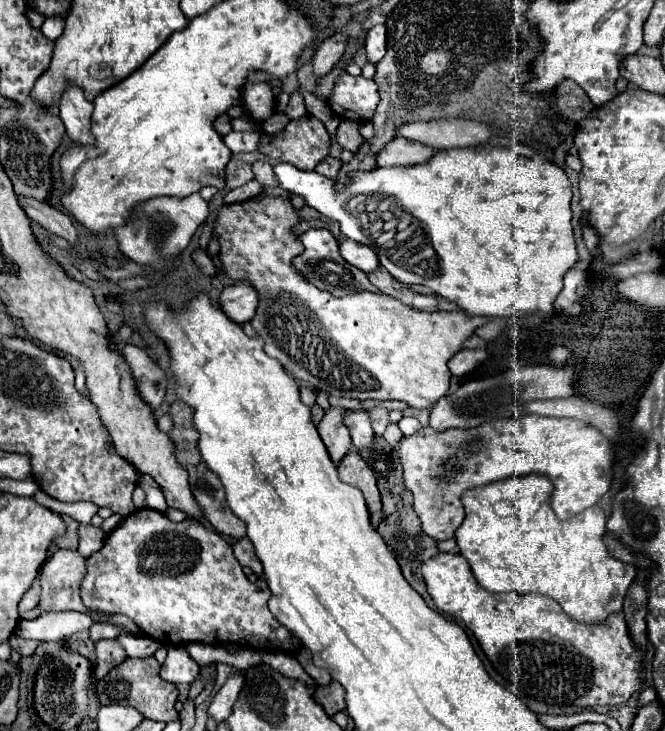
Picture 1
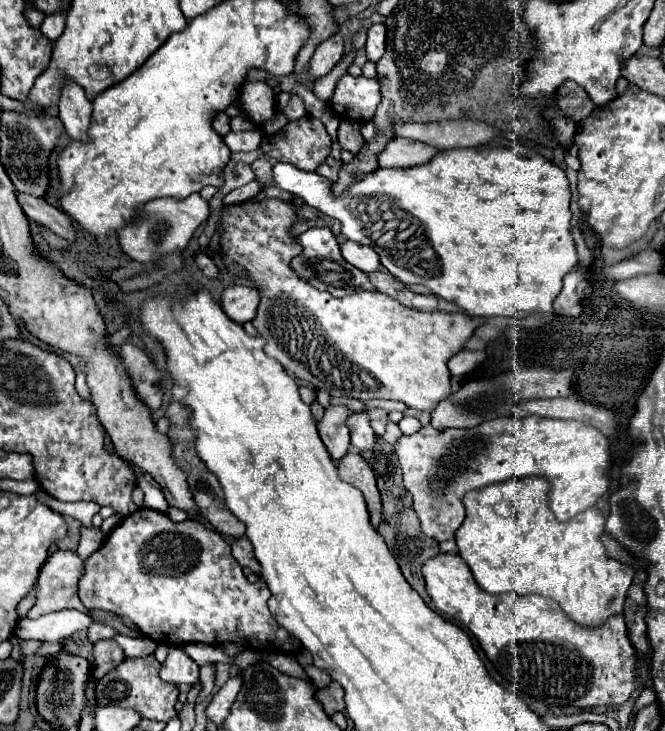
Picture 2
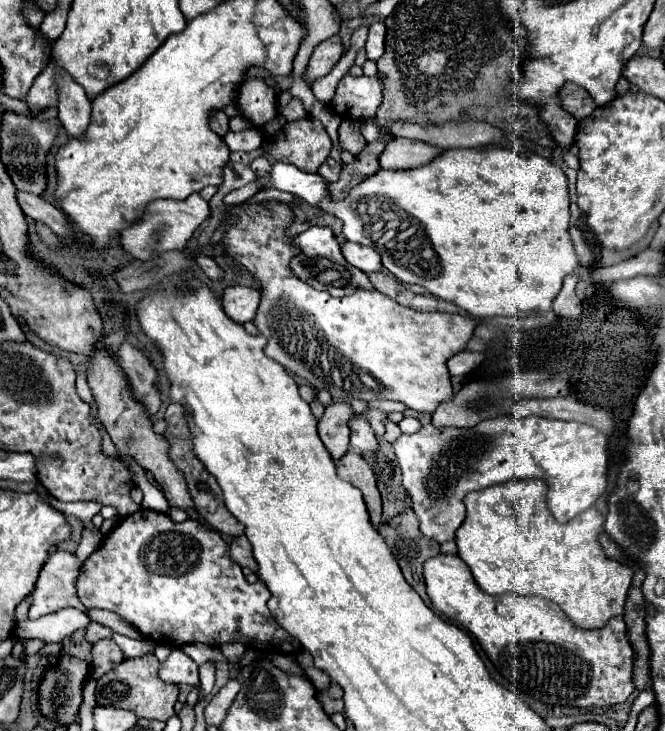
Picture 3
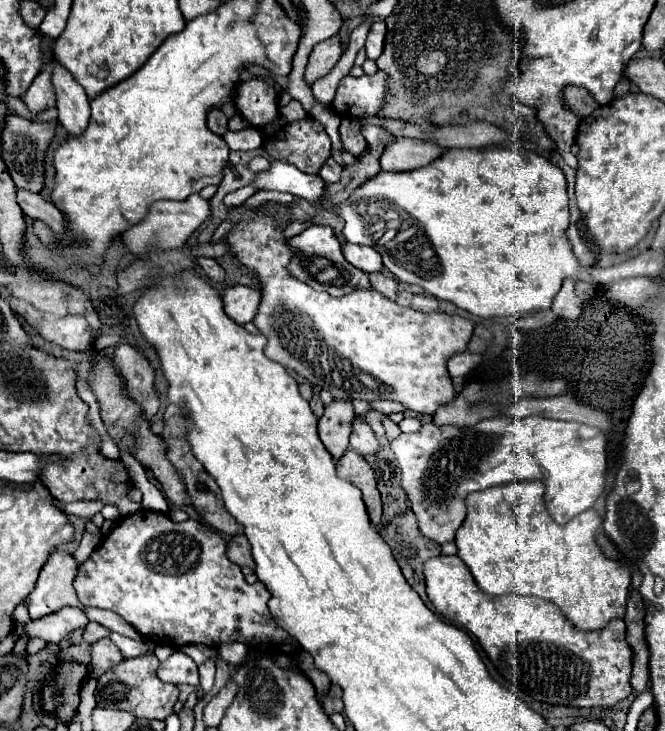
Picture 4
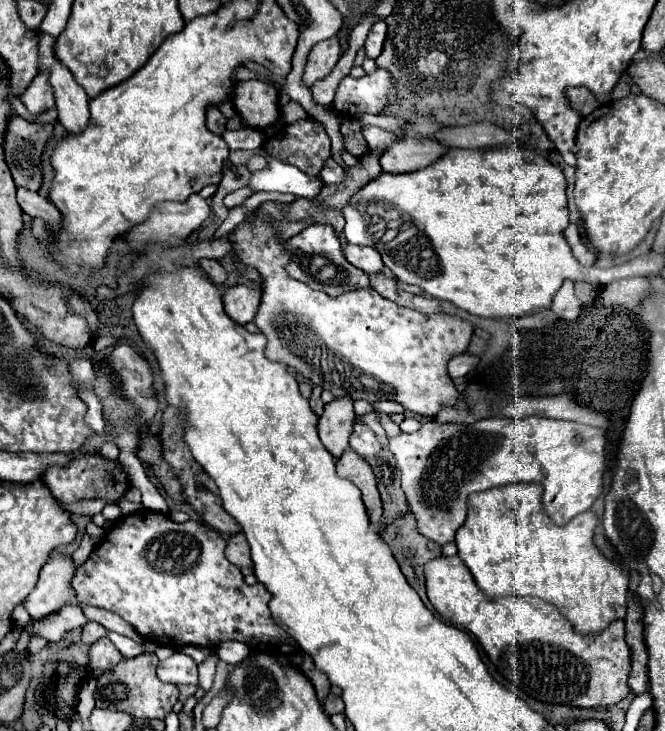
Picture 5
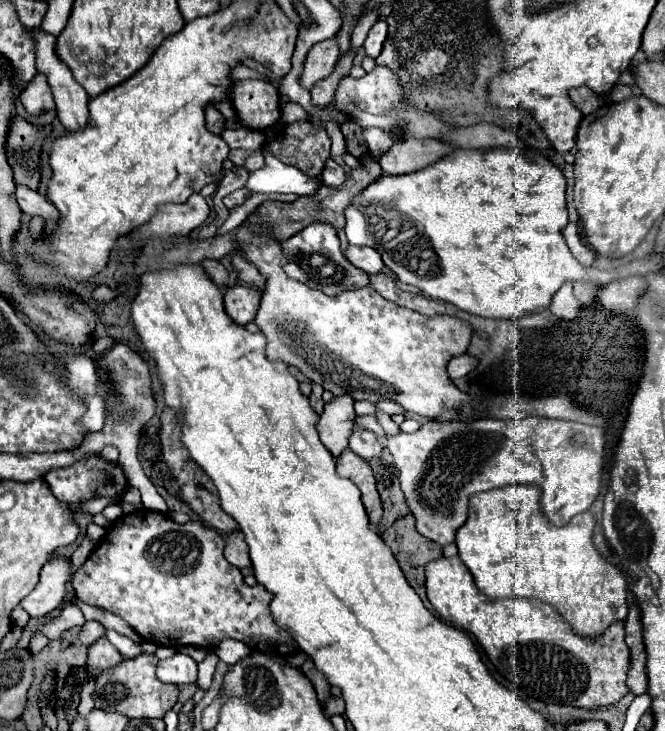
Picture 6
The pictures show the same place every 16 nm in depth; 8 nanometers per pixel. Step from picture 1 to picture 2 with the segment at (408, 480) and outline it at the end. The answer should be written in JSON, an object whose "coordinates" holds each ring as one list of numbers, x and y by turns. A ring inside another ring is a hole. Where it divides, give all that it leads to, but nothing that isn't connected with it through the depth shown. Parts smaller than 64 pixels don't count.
{"coordinates":[[542,416,504,418,488,420,470,430,436,430,428,424,416,434,400,436,394,450,402,466,404,488,412,494,412,508,418,514,420,528,436,542,454,538,454,532,464,520,462,498,468,490,478,490,510,478,546,478,550,484,548,506,560,522,568,522,594,506,608,490,608,438,598,428,576,420]]}

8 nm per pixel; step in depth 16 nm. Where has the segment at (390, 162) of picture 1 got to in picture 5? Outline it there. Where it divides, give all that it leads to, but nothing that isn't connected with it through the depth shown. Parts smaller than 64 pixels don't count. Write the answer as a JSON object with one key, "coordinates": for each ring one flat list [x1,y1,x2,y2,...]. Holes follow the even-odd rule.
{"coordinates":[[398,138,380,156,380,166,382,172,388,174,402,174,402,172,406,174,426,168,428,164,436,162,450,150,452,150,450,146,444,146,438,140,430,138]]}

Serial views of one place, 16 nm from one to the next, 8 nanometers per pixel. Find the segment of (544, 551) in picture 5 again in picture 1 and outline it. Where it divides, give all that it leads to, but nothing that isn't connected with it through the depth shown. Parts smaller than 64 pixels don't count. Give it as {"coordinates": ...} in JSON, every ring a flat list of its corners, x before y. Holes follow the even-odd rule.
{"coordinates":[[514,476,512,480,500,480,484,488,468,490,462,496,466,520,456,530,460,554,470,564,478,584,488,592,536,592,556,600,562,610,576,622,602,624,610,614,622,612,624,596,634,580,636,570,630,564,622,564,608,556,606,546,602,542,602,536,606,532,606,514,602,512,602,508,592,506,576,514,576,518,562,522,556,520,548,504,548,492,552,492,552,484,548,484,544,476]]}

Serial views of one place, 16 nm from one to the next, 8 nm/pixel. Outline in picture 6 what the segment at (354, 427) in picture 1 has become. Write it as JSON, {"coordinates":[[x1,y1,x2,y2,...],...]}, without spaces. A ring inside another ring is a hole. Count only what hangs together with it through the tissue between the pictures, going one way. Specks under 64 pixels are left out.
{"coordinates":[[356,428,350,436,350,444,348,448,352,452,356,452,360,458,364,460,374,460,374,458,380,458,382,456,382,450,384,446,378,442,378,438,368,432,368,430,362,430,362,428]]}

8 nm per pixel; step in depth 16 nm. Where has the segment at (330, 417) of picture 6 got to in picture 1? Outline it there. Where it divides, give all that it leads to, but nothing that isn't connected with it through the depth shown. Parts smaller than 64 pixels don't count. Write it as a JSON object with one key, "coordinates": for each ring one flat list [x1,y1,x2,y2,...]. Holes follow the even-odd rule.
{"coordinates":[[330,406,324,414,324,418,318,424,318,434,320,434,322,442,326,444,326,448,330,452,330,458,334,462,340,462,352,446,348,428,344,424,346,412,348,410,342,408,342,406]]}

